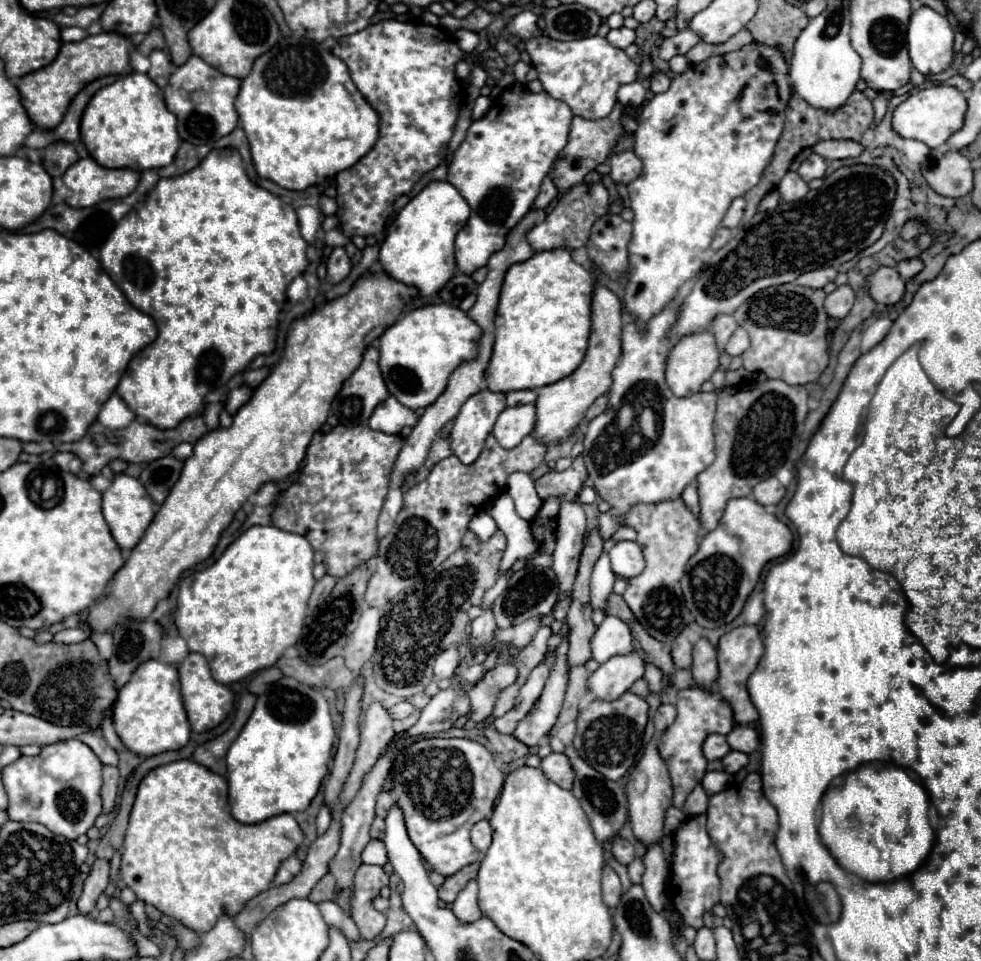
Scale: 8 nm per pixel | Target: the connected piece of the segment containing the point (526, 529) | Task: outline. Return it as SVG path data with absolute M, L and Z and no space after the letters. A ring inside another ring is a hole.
M500 492L498 496L494 496L484 512L496 520L498 528L508 538L508 548L502 558L500 572L510 570L512 564L522 556L534 556L538 546L536 546L534 536L530 532L530 524L514 512L514 502L508 496L508 492Z

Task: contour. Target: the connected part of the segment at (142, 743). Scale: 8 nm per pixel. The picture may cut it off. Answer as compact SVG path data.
M148 660L140 664L140 668L136 668L136 672L132 674L132 680L128 680L128 684L118 692L118 700L112 706L112 714L114 714L116 734L120 736L124 746L138 756L148 758L166 750L180 750L190 740L190 724L188 724L188 716L184 712L184 702L180 696L178 670L166 662Z

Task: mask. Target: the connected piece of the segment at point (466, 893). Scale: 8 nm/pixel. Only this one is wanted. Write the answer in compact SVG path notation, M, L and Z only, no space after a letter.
M470 880L466 888L458 894L458 898L452 904L452 912L462 922L476 922L482 918L482 912L478 908L478 884L476 880Z

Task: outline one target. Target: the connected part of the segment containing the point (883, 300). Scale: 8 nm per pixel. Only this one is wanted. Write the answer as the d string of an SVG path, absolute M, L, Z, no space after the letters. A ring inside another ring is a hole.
M882 266L868 276L868 294L876 304L892 306L904 296L904 280L896 272L896 268Z

